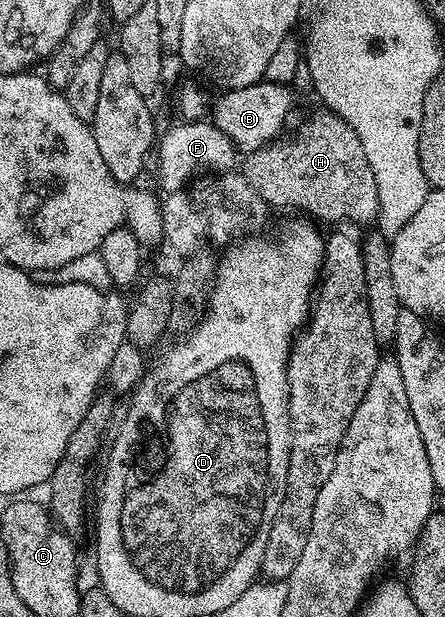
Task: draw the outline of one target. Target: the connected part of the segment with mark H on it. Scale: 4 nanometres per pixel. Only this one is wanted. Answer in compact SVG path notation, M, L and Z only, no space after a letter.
M329 111L314 113L298 129L298 134L291 141L275 140L257 149L255 153L245 154L240 172L248 179L252 191L267 206L279 205L282 209L303 209L322 221L351 221L354 225L366 225L378 220L378 192L372 167L368 167L368 155L356 139L356 131L344 123L336 114Z

